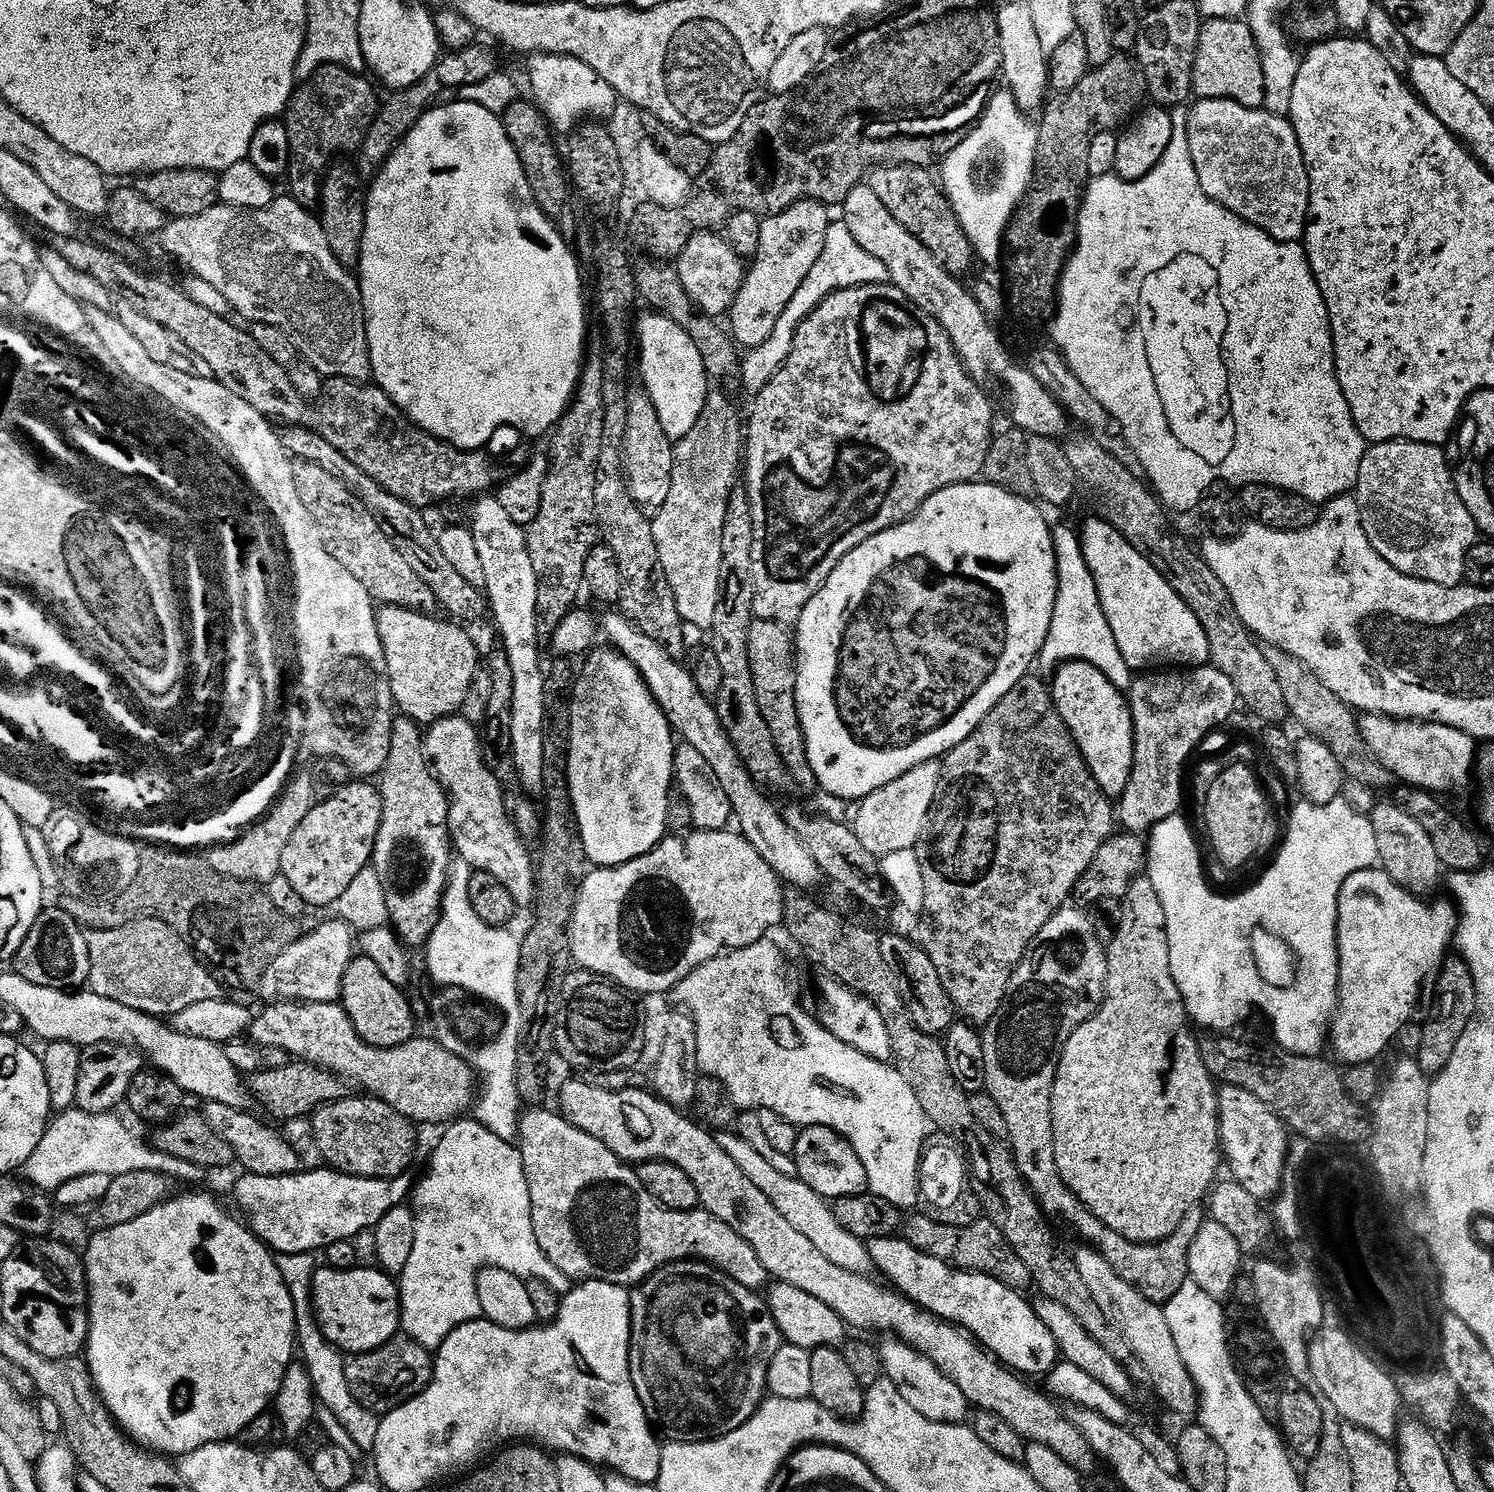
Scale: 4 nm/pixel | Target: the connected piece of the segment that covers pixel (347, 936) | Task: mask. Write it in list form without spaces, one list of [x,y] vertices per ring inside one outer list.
[[[347,919],[328,920],[313,932],[299,937],[292,947],[276,961],[276,988],[283,999],[301,1004],[335,1004],[344,995],[344,979],[354,959],[358,936]]]

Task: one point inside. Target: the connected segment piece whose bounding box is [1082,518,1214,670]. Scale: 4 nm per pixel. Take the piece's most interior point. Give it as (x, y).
(1154, 625)

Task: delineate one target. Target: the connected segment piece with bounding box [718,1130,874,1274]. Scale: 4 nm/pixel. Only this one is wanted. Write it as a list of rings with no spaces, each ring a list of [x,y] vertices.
[[[721,1131],[718,1139],[722,1148],[741,1166],[750,1180],[778,1206],[780,1213],[798,1230],[802,1230],[802,1234],[806,1234],[806,1238],[810,1238],[810,1242],[814,1242],[818,1246],[818,1250],[822,1250],[822,1254],[826,1254],[826,1258],[830,1258],[830,1262],[851,1272],[871,1273],[870,1270],[873,1270],[874,1263],[869,1245],[858,1239],[837,1218],[829,1201],[818,1195],[813,1190],[811,1183],[805,1182],[803,1179],[801,1179],[802,1181],[795,1180],[794,1175],[776,1169],[765,1153],[758,1151],[750,1141],[741,1138],[735,1131]]]

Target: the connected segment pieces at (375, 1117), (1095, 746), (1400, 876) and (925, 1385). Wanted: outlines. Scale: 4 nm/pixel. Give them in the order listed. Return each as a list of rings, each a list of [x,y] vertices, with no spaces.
[[[359,1095],[327,1105],[326,1112],[332,1115],[332,1121],[320,1136],[321,1154],[333,1169],[354,1176],[391,1180],[405,1175],[409,1171],[407,1168],[416,1160],[417,1125],[384,1100]]]
[[[1086,663],[1061,665],[1055,676],[1050,691],[1058,714],[1072,731],[1102,791],[1110,798],[1117,798],[1127,790],[1136,764],[1136,724],[1132,721],[1133,705],[1129,697],[1112,684],[1106,672]]]
[[[1399,803],[1378,805],[1373,812],[1370,812],[1370,819],[1380,841],[1383,871],[1387,872],[1391,880],[1398,882],[1415,896],[1435,897],[1432,895],[1439,890],[1440,884],[1442,888],[1446,869],[1436,848],[1433,833],[1424,829],[1418,818],[1411,816]]]
[[[884,1338],[878,1344],[878,1355],[883,1371],[888,1372],[890,1379],[900,1382],[906,1390],[906,1397],[921,1414],[939,1424],[964,1424],[970,1401],[964,1392],[948,1377],[939,1365],[935,1364],[928,1356],[924,1356],[915,1348],[909,1346],[904,1340]]]

